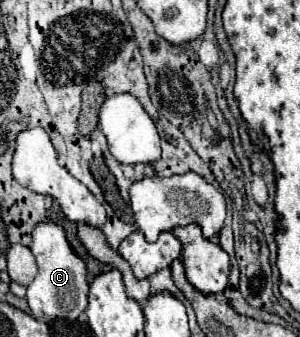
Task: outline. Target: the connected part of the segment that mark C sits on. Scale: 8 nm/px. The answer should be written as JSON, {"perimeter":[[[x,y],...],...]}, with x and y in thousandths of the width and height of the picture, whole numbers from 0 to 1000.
{"perimeter":[[[163,650],[130,656],[110,680],[110,715],[97,739],[110,745],[130,786],[130,810],[117,834],[90,852],[90,899],[97,899],[103,935],[117,947],[197,941],[197,947],[250,953],[290,917],[297,834],[290,834],[283,774],[230,727],[217,680],[197,662],[177,662]]]}

